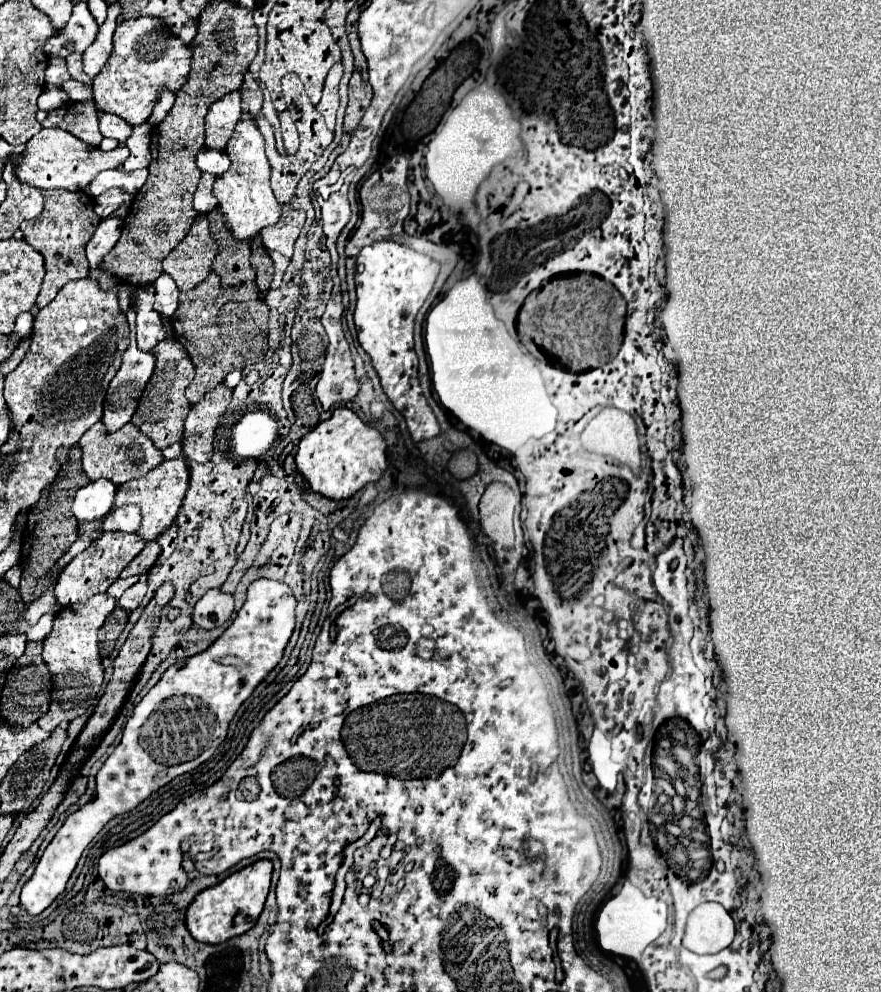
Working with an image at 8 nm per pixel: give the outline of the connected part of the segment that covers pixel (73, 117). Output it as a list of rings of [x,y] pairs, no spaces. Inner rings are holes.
[[[67,101],[59,109],[47,113],[43,127],[59,127],[69,131],[71,135],[79,137],[81,141],[97,147],[103,139],[99,133],[99,117],[93,103],[79,103],[79,101]]]

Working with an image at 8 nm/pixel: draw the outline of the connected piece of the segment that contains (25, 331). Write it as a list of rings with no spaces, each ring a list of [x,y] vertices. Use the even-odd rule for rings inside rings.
[[[30,312],[21,313],[15,321],[14,333],[17,333],[21,338],[29,336],[32,331],[33,321],[34,317]]]

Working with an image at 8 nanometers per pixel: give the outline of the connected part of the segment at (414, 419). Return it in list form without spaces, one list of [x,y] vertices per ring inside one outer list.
[[[391,239],[375,241],[363,247],[357,255],[355,325],[359,331],[359,343],[365,353],[369,353],[371,365],[381,379],[381,387],[387,399],[397,411],[403,413],[415,443],[437,437],[441,431],[431,407],[421,393],[417,377],[419,361],[413,349],[413,323],[417,311],[429,297],[437,275],[439,263],[435,259]]]

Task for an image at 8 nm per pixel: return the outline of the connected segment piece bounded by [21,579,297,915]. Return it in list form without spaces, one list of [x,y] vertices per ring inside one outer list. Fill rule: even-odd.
[[[253,581],[245,605],[225,633],[203,653],[179,661],[163,673],[161,681],[133,709],[121,743],[99,769],[95,801],[67,817],[39,859],[33,877],[23,885],[21,907],[29,915],[43,913],[65,891],[81,853],[113,817],[135,809],[153,791],[165,787],[177,775],[193,771],[215,753],[227,737],[237,709],[281,661],[295,627],[295,603],[285,583]]]

